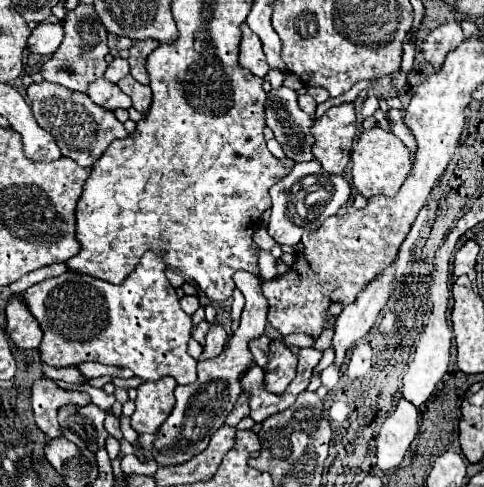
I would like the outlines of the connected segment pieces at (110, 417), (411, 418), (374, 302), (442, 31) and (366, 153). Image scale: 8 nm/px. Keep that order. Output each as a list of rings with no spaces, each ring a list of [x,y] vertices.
[[[107,410],[107,418],[105,418],[105,430],[107,430],[111,436],[115,436],[117,440],[123,436],[123,434],[121,434],[121,430],[119,430],[119,420],[117,420],[117,416],[115,416],[111,410]]]
[[[401,398],[395,412],[383,422],[377,436],[377,466],[381,470],[397,468],[419,430],[419,410]]]
[[[391,264],[357,296],[353,304],[343,308],[343,312],[337,316],[333,334],[333,350],[337,366],[343,364],[347,350],[351,350],[371,330],[379,310],[391,296],[393,274],[395,266]]]
[[[449,22],[427,34],[427,38],[421,44],[421,52],[427,62],[439,68],[445,62],[445,56],[451,50],[455,50],[463,40],[465,36],[459,22]]]
[[[375,124],[373,128],[359,134],[359,138],[351,150],[351,162],[353,162],[353,168],[351,168],[353,186],[365,198],[379,196],[379,194],[395,196],[411,170],[409,148],[397,136],[383,130],[381,124]]]

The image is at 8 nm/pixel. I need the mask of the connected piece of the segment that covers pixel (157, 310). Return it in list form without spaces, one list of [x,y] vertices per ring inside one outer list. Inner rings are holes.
[[[147,252],[143,256],[143,262],[139,262],[137,268],[121,284],[109,284],[89,274],[77,274],[73,270],[67,270],[61,276],[33,284],[21,294],[21,298],[43,330],[39,354],[47,366],[67,368],[67,366],[77,366],[81,362],[99,362],[99,364],[129,368],[133,370],[135,376],[147,380],[137,388],[137,398],[135,398],[137,408],[131,416],[131,426],[139,434],[145,432],[155,434],[175,406],[175,396],[173,396],[175,386],[191,384],[197,380],[197,360],[191,358],[187,352],[187,342],[191,338],[191,316],[187,316],[181,310],[179,296],[165,278],[165,262],[153,252]]]

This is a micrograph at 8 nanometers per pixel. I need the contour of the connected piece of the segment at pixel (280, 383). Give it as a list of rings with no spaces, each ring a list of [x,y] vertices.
[[[273,340],[269,348],[269,360],[267,360],[265,380],[263,380],[265,390],[277,396],[283,394],[285,388],[295,378],[295,368],[297,368],[297,356],[279,340]]]

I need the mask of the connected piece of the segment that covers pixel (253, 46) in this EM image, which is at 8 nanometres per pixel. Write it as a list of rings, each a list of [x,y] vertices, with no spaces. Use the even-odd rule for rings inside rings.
[[[243,24],[241,30],[243,30],[243,38],[241,38],[241,50],[239,50],[239,64],[241,64],[241,68],[263,78],[269,70],[269,64],[265,62],[265,54],[261,50],[261,40],[249,30],[247,24]]]

